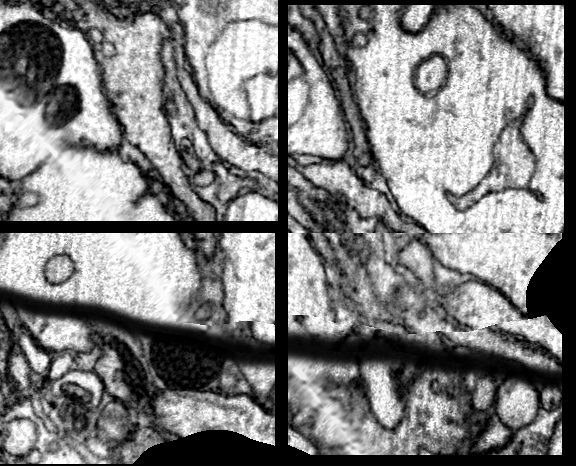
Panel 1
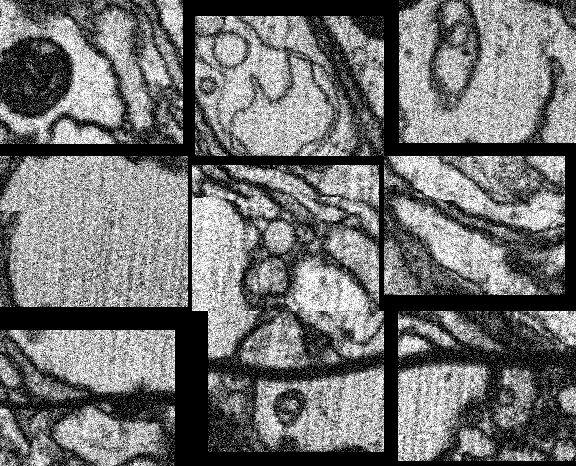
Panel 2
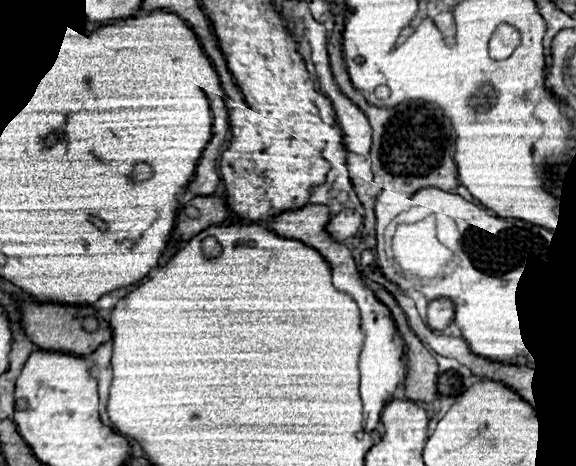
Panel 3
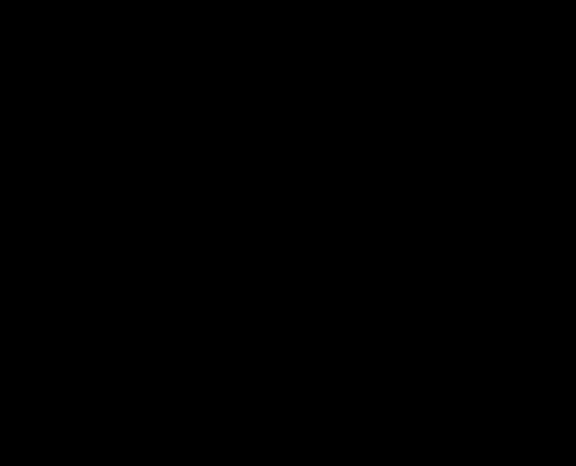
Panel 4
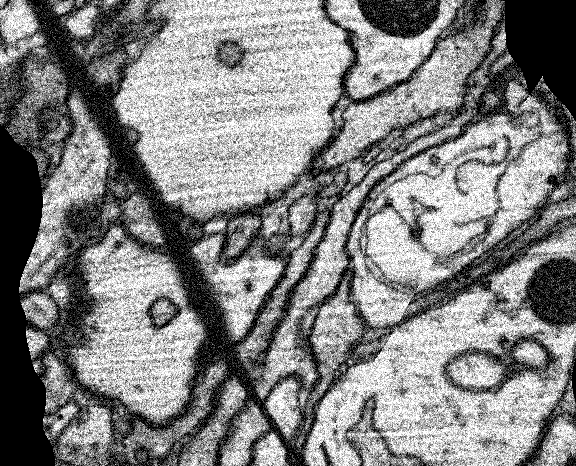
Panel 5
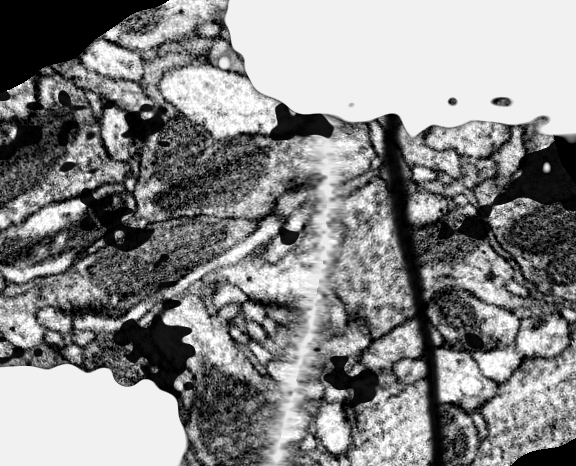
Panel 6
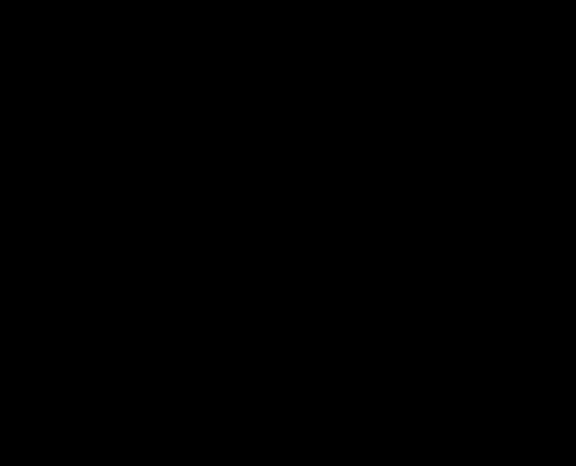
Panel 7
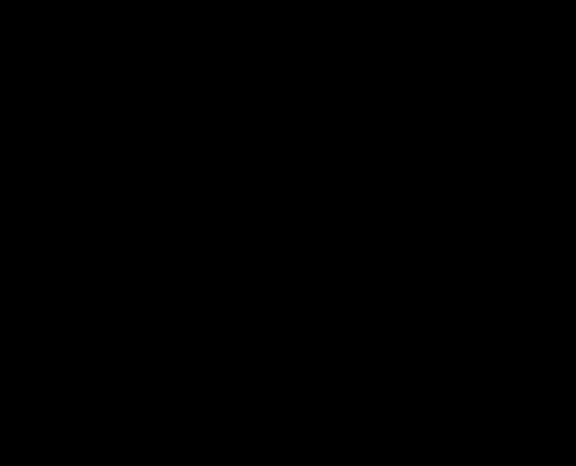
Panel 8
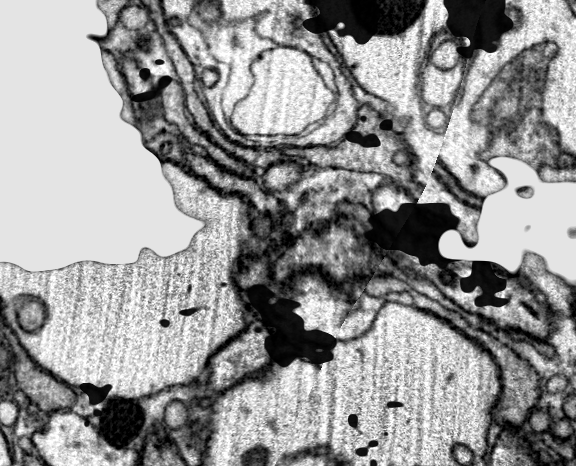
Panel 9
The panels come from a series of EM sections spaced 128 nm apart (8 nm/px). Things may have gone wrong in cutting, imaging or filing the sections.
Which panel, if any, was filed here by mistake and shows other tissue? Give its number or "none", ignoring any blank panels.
6

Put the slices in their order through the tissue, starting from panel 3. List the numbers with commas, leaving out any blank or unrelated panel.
3, 9, 2, 5, 1

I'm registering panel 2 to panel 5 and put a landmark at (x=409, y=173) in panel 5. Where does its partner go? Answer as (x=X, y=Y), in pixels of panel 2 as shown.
(x=217, y=108)

